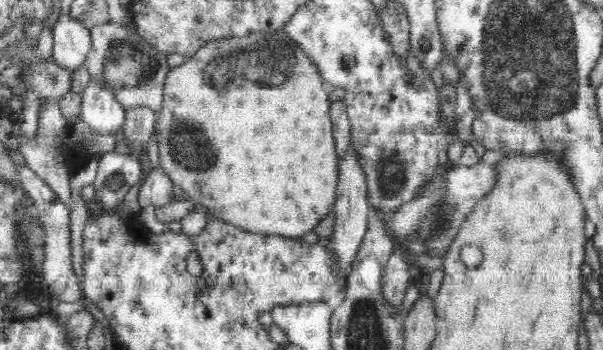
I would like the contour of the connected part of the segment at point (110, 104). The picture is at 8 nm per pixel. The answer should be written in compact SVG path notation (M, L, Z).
M91 79L83 91L81 116L91 132L116 135L126 116L125 108L115 98L113 90L99 80Z

